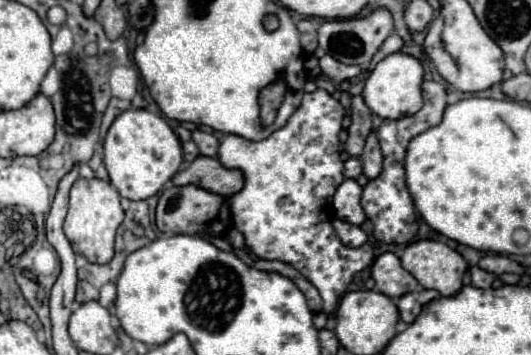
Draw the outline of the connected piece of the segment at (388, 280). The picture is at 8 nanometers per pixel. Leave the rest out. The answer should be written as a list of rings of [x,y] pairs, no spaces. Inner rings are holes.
[[[384,253],[374,261],[372,279],[376,281],[378,291],[392,299],[398,299],[418,287],[418,281],[402,269],[400,259],[394,253]]]

